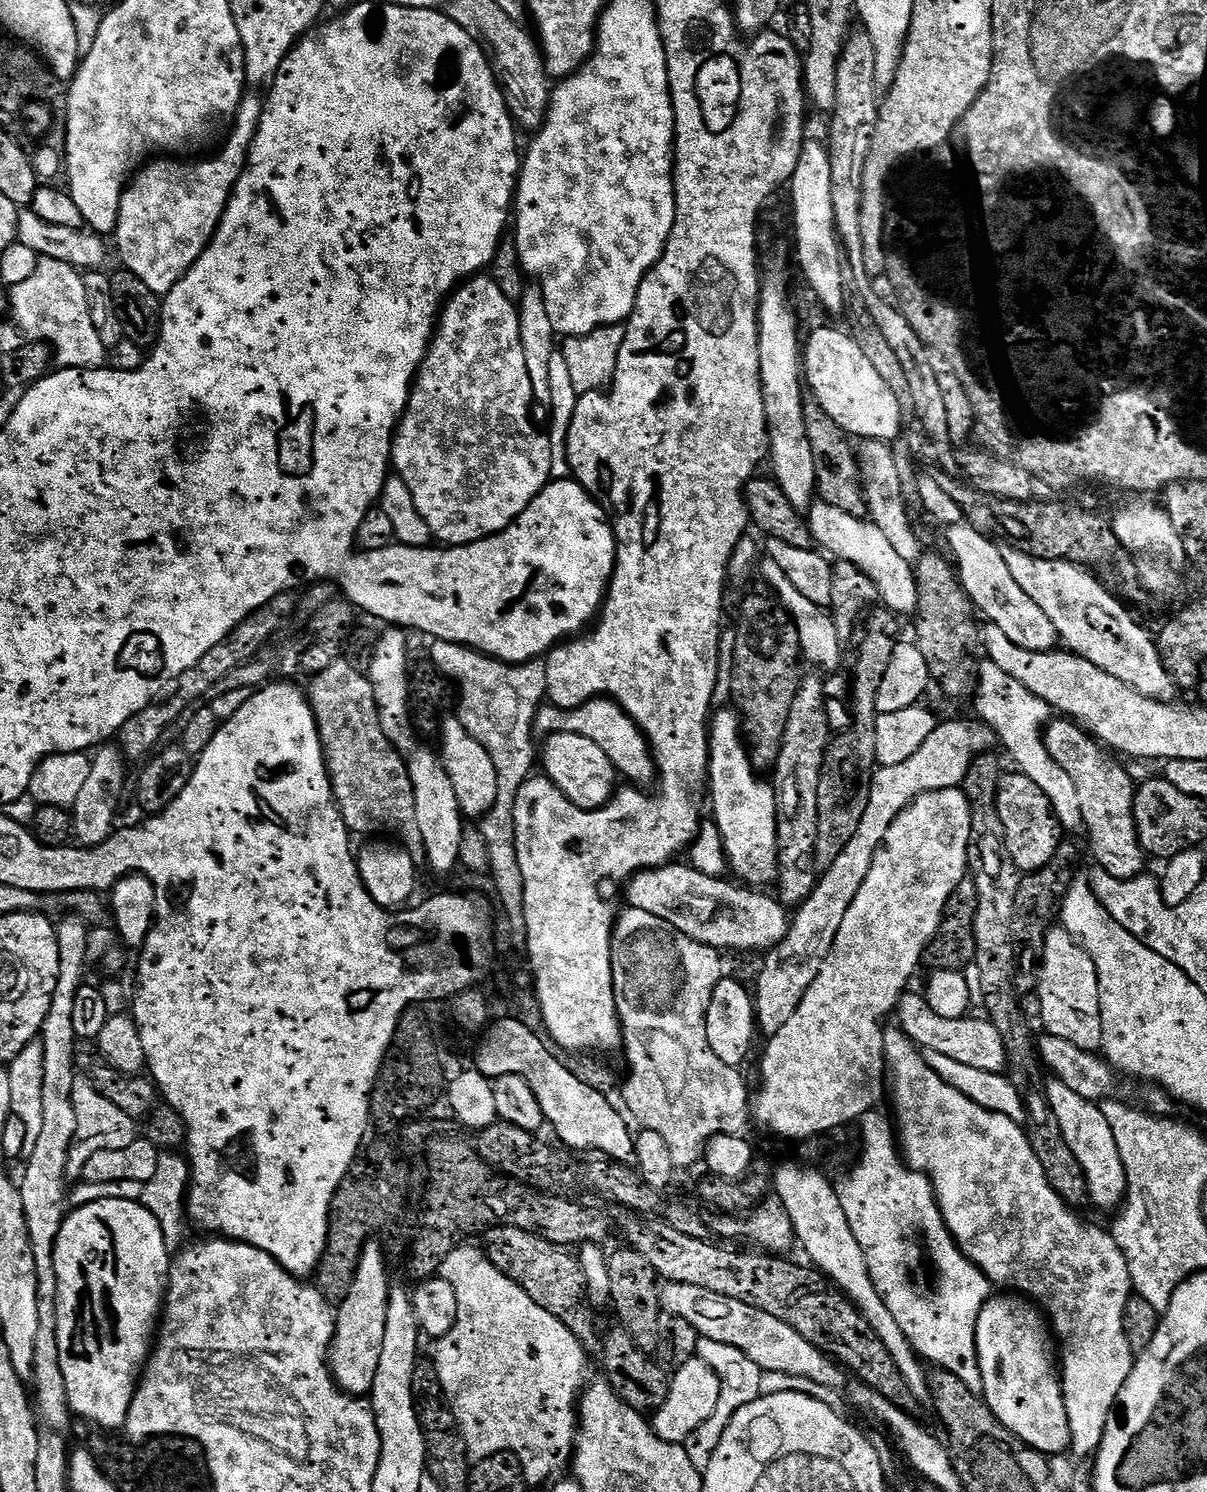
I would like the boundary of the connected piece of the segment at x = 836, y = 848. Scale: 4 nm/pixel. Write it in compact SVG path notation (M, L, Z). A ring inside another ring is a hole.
M887 610L879 611L873 611L867 617L868 625L866 620L863 625L864 637L856 648L856 661L852 664L852 697L848 700L848 708L852 711L852 725L837 736L835 733L824 749L824 765L820 771L818 786L818 834L814 838L812 851L813 866L820 874L834 866L834 858L838 858L846 842L854 838L854 830L858 830L858 822L862 822L862 814L866 812L866 802L870 798L872 774L878 767L876 692L890 664L890 654L894 654L898 643L897 617Z

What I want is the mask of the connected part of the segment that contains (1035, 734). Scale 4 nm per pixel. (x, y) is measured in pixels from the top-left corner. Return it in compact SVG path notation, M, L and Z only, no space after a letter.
M983 659L977 667L977 679L974 695L974 704L983 723L992 729L995 737L1000 740L1011 758L1018 764L1017 769L1040 786L1040 780L1036 780L1036 772L1044 768L1044 776L1056 776L1056 780L1068 780L1068 796L1056 804L1056 796L1048 792L1048 788L1042 788L1042 792L1049 800L1050 807L1059 823L1070 826L1079 821L1080 811L1078 810L1078 794L1075 793L1074 782L1068 777L1066 770L1058 766L1049 756L1045 748L1042 729L1045 727L1052 716L1052 709L1044 699L1038 698L1036 694L1031 694L1026 686L1023 686L1016 678L1007 674L1006 671L999 669L992 660Z

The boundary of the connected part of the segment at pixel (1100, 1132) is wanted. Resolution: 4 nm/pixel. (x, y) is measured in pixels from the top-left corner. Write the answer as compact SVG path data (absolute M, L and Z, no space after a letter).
M1055 1078L1049 1081L1049 1084L1047 1081L1043 1085L1043 1094L1058 1120L1066 1145L1069 1146L1084 1172L1087 1195L1091 1203L1096 1203L1100 1208L1115 1209L1125 1197L1125 1178L1118 1146L1114 1142L1114 1134L1111 1133L1103 1111L1093 1101L1078 1098L1078 1094L1074 1094L1074 1090L1070 1090L1070 1086L1066 1086L1062 1081Z

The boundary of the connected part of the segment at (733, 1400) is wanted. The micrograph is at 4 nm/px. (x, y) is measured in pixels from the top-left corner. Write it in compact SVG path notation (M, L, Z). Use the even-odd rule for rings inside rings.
M697 1339L696 1356L704 1360L716 1372L721 1384L721 1394L718 1396L718 1406L714 1410L714 1414L710 1415L706 1422L702 1422L686 1441L690 1462L694 1462L696 1468L703 1470L710 1466L710 1458L714 1454L714 1450L718 1450L718 1442L722 1438L730 1418L734 1418L734 1414L739 1408L754 1402L761 1396L759 1392L761 1370L757 1364L752 1364L746 1358L746 1354L734 1350L734 1346L726 1346L722 1342L713 1340Z

